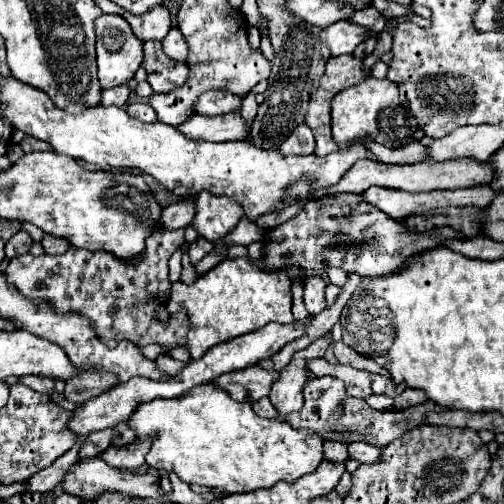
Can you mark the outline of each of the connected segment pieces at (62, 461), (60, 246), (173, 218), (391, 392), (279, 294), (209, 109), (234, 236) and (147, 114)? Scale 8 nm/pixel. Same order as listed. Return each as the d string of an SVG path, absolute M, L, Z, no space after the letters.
M84 436L78 438L76 444L70 448L70 452L66 452L64 456L60 456L58 460L54 460L54 464L52 464L50 468L38 472L38 476L32 476L32 478L26 482L26 490L30 490L30 492L40 492L40 494L54 490L54 488L62 482L62 478L64 478L64 474L70 470L70 466L74 466L74 464L80 460L78 452L80 452L80 446L84 444L84 440L86 440Z
M46 234L46 236L44 236L44 240L42 240L42 246L44 246L46 254L50 254L50 256L56 256L56 254L64 254L64 252L70 248L68 240L58 240L58 238L50 236L50 234Z
M178 200L164 208L162 214L162 230L176 230L176 228L186 228L192 224L194 218L194 202L192 200Z
M376 374L376 380L372 382L372 392L374 394L386 394L386 396L396 396L396 384L392 382L390 376L384 376L384 374Z
M224 258L210 272L198 276L194 284L184 284L182 280L172 284L172 294L168 300L168 312L178 312L184 308L192 322L188 332L188 350L194 360L226 340L254 332L268 322L290 324L292 318L292 280L286 272L262 272L258 264L252 264L248 258Z
M208 90L204 92L198 102L196 102L196 112L204 116L218 116L218 114L228 114L236 112L242 104L242 98L226 92L226 90Z
M244 215L236 228L223 239L223 242L226 245L248 246L253 242L262 241L265 238L264 234L263 229L250 222Z
M134 102L134 104L128 104L126 106L126 112L132 116L132 118L136 118L136 120L140 120L140 122L156 122L156 112L154 112L154 108L150 108L150 104L146 104L146 102Z

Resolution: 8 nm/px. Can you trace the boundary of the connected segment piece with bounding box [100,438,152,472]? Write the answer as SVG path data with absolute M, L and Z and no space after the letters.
M152 438L142 442L132 442L128 446L110 446L100 458L106 460L106 464L120 468L120 470L138 470L144 466L144 456L148 454L152 444Z

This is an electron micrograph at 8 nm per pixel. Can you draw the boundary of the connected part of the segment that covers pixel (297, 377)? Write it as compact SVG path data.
M326 332L324 336L314 340L308 348L296 352L290 364L280 370L278 378L270 388L270 402L276 406L278 418L284 420L286 414L302 408L302 390L308 380L306 364L312 358L322 358L330 342L332 342L332 334Z

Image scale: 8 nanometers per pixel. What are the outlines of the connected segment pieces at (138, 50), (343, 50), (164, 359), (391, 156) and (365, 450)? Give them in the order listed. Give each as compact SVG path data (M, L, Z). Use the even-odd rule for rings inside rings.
M102 14L94 22L96 28L96 54L98 54L98 78L102 88L112 88L126 84L134 78L136 70L142 64L144 52L142 52L142 40L138 40L130 28L130 24L118 16L118 14Z
M340 20L340 22L324 28L322 34L320 34L322 42L330 48L332 56L352 54L354 48L356 48L360 42L366 40L366 36L370 38L372 34L370 34L370 32L366 34L366 30L364 30L362 26L358 26L358 24L350 22L350 20Z
M161 354L156 358L156 364L159 370L166 372L170 376L175 376L186 364L174 360L168 355Z
M362 140L362 142L384 164L416 164L416 162L424 162L426 156L430 154L430 150L420 142L410 142L406 144L406 148L386 148L372 140Z
M352 442L348 452L352 460L358 460L362 464L376 464L378 460L382 460L382 448L372 446L368 442Z

